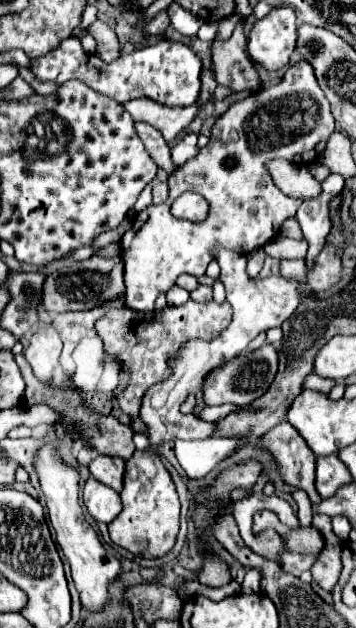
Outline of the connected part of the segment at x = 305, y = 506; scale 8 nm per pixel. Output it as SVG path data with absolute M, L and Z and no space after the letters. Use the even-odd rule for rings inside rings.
M297 490L297 492L293 492L293 498L299 506L299 520L303 520L303 522L311 520L311 500L309 500L309 496L303 490Z

